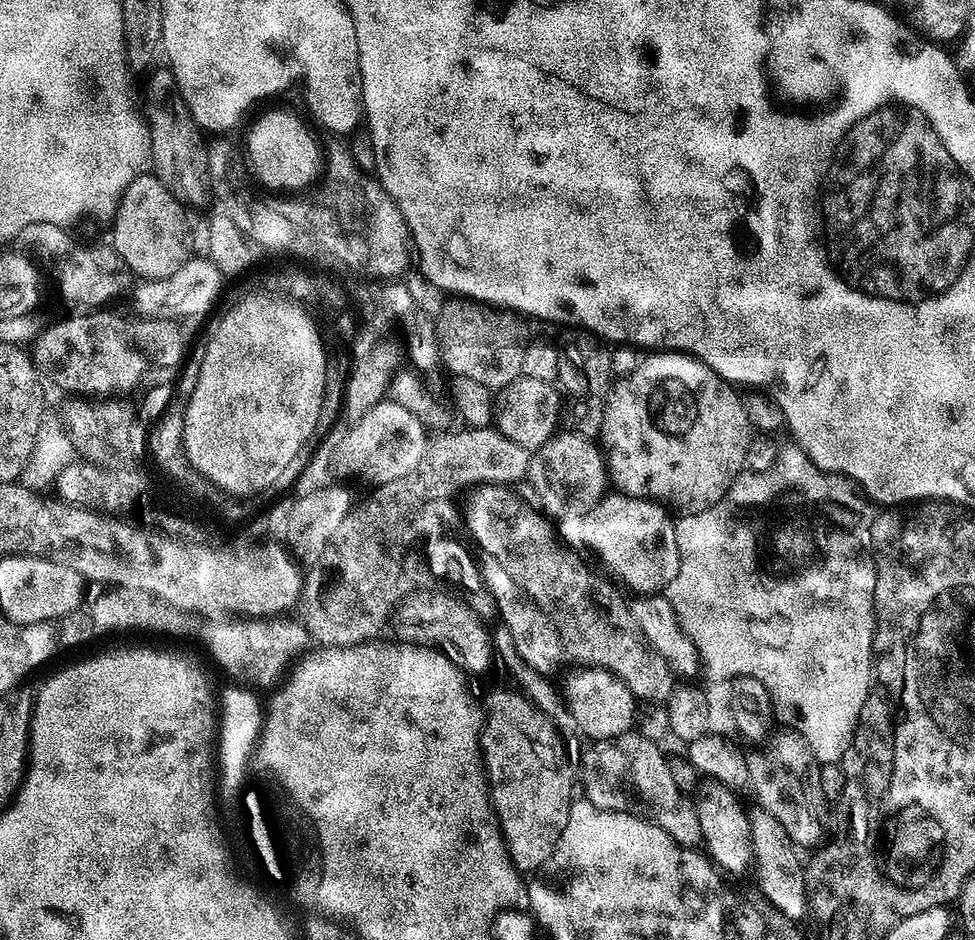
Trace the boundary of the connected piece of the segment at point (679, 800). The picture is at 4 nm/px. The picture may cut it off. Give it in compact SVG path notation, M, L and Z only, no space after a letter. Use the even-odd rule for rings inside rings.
M628 732L612 739L593 741L590 748L586 749L582 762L578 764L578 780L582 782L583 797L598 809L614 810L615 812L634 813L643 816L654 826L662 826L670 838L680 844L696 846L701 843L698 814L695 807L677 789L674 778L671 777L667 755L663 755L659 743L650 740L639 732Z

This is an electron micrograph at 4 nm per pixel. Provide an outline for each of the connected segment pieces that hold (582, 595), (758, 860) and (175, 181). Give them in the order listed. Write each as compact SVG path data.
M482 484L473 487L467 493L468 501L462 504L463 527L476 539L478 547L485 557L496 560L509 572L510 578L522 586L522 590L554 622L558 634L564 643L564 651L577 660L577 665L585 668L601 668L614 674L632 691L640 702L664 702L671 696L674 677L666 658L648 647L648 642L641 634L636 620L632 617L629 601L608 580L592 576L584 560L576 552L571 552L566 545L560 544L556 532L552 529L553 521L543 511L535 507L524 508L524 504L512 493L511 487L503 484Z
M758 812L758 815L755 813L751 817L751 821L752 857L758 886L775 911L783 914L792 923L799 923L800 919L807 917L809 907L805 867L796 854L797 849L776 818L772 818L765 812Z
M161 66L149 78L144 88L142 116L147 123L152 143L150 168L154 175L185 205L200 204L204 199L207 201L210 188L206 183L206 136L194 122L171 68Z

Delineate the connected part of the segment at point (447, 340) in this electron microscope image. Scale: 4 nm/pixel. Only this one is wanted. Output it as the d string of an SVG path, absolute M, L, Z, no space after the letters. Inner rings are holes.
M448 298L444 309L435 313L436 341L440 347L440 358L445 369L452 371L453 377L474 378L474 382L482 382L482 386L493 390L505 388L510 382L518 379L522 370L522 358L526 354L526 346L530 342L528 328L517 313L478 304L475 300Z

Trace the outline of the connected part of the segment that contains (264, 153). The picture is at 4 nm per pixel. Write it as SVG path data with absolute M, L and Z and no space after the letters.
M270 110L252 123L254 134L250 138L250 150L256 166L257 184L258 180L262 180L262 188L268 190L271 188L296 190L306 187L310 181L314 179L314 182L317 179L322 154L321 151L319 154L315 144L310 142L309 136L306 135L308 128L298 115L288 110Z

